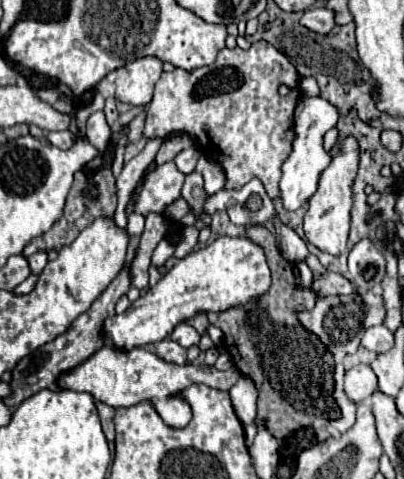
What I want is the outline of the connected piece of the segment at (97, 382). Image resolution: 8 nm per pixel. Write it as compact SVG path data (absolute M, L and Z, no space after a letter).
M102 346L102 350L90 356L82 366L62 376L60 386L66 386L68 390L76 390L76 392L88 392L94 400L100 400L112 408L122 408L122 406L128 408L142 400L148 400L170 428L184 428L192 420L190 404L182 398L182 392L190 384L198 382L198 384L206 384L210 388L228 392L238 382L238 378L240 374L236 368L218 370L206 364L178 366L178 364L162 360L160 356L152 354L146 348L134 348L130 352L116 352L112 346Z

